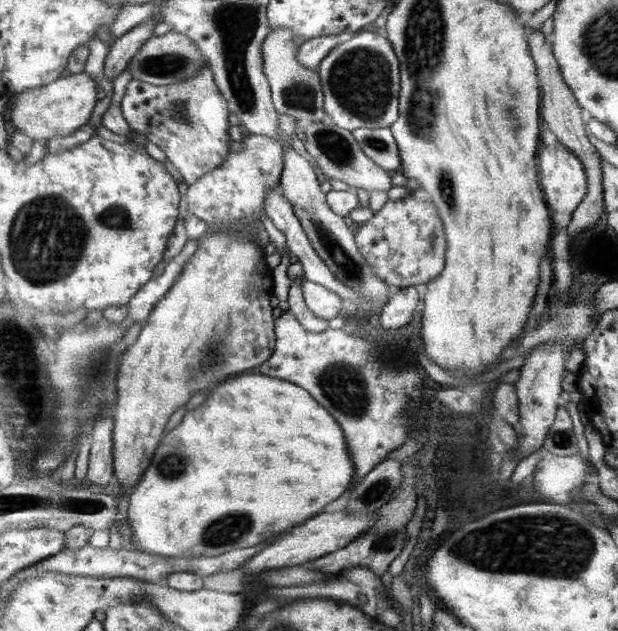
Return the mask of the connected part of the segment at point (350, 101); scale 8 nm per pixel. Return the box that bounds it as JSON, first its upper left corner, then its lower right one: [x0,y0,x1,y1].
[317,31,399,132]

